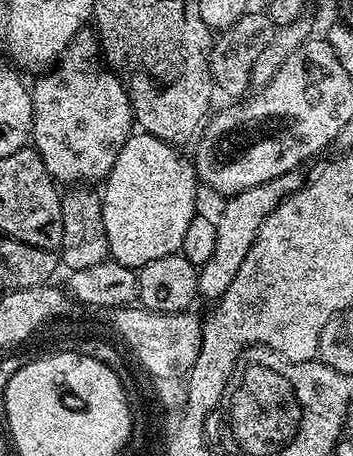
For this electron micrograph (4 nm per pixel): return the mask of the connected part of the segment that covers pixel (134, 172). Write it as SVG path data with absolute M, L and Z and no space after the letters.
M137 131L124 143L118 158L114 158L110 174L103 181L102 222L106 226L108 254L113 261L124 267L138 270L146 266L146 262L154 262L154 258L166 258L166 254L180 252L182 238L192 219L198 215L196 169L176 152L179 151L173 145L154 138L149 132Z

